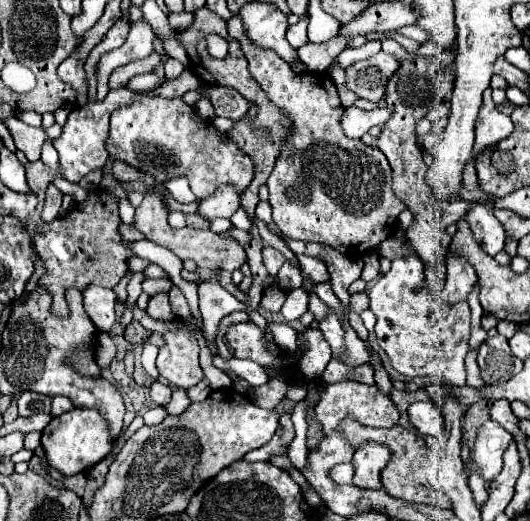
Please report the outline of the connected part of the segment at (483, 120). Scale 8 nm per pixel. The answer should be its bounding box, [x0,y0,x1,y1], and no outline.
[474,87,514,155]

